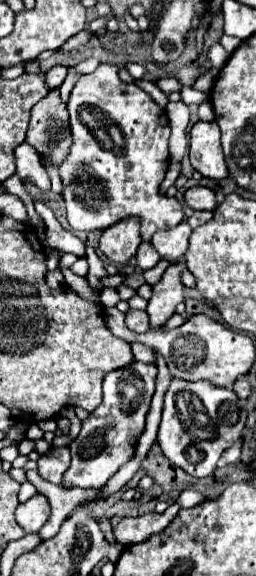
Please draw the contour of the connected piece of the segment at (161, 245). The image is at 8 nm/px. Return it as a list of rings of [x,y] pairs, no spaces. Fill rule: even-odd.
[[[183,221],[181,225],[165,233],[157,233],[157,237],[153,237],[153,245],[163,259],[181,259],[187,251],[189,237],[191,237],[191,227],[187,221]]]

